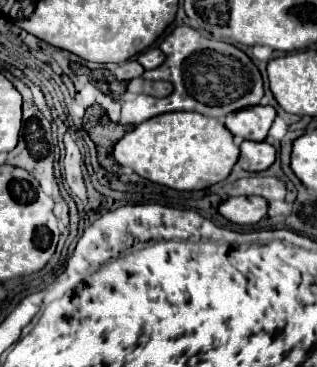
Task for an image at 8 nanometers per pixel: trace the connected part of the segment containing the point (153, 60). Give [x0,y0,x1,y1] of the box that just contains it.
[137,46,165,70]

